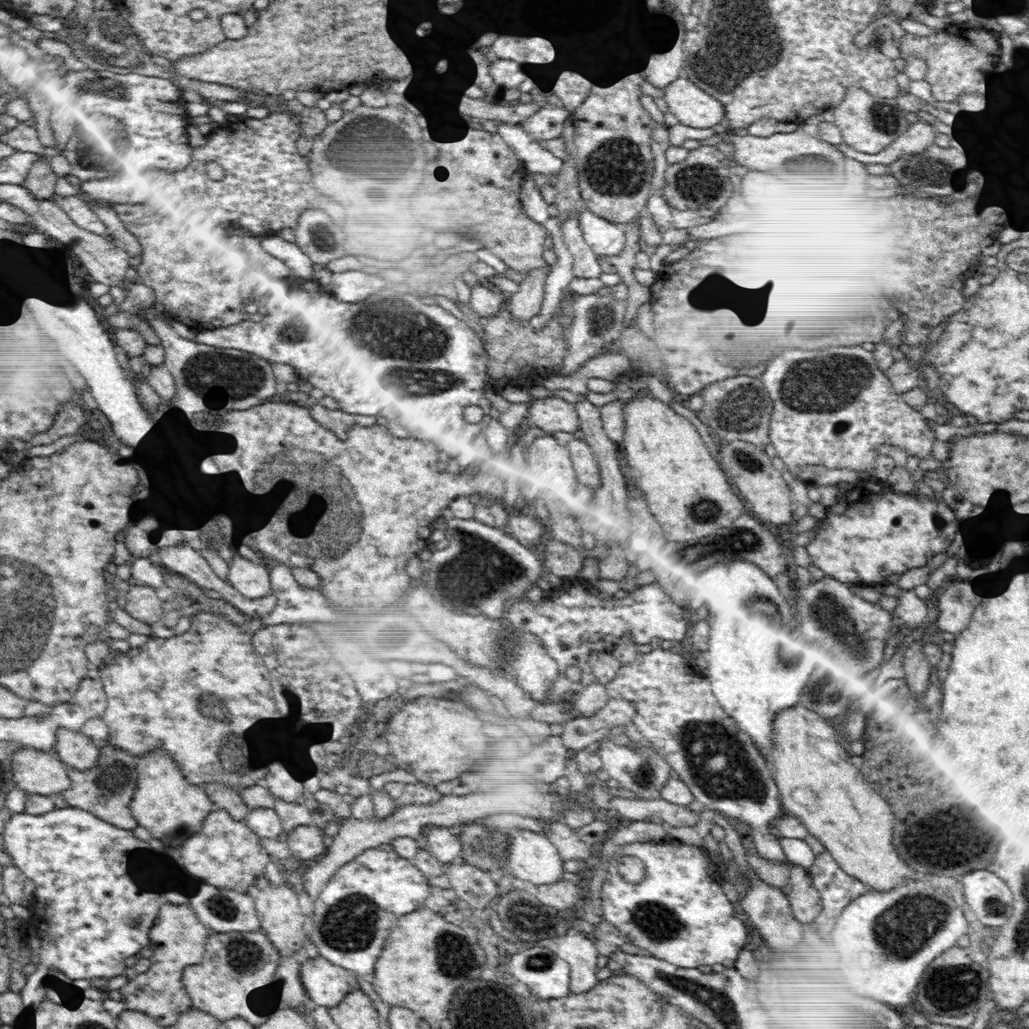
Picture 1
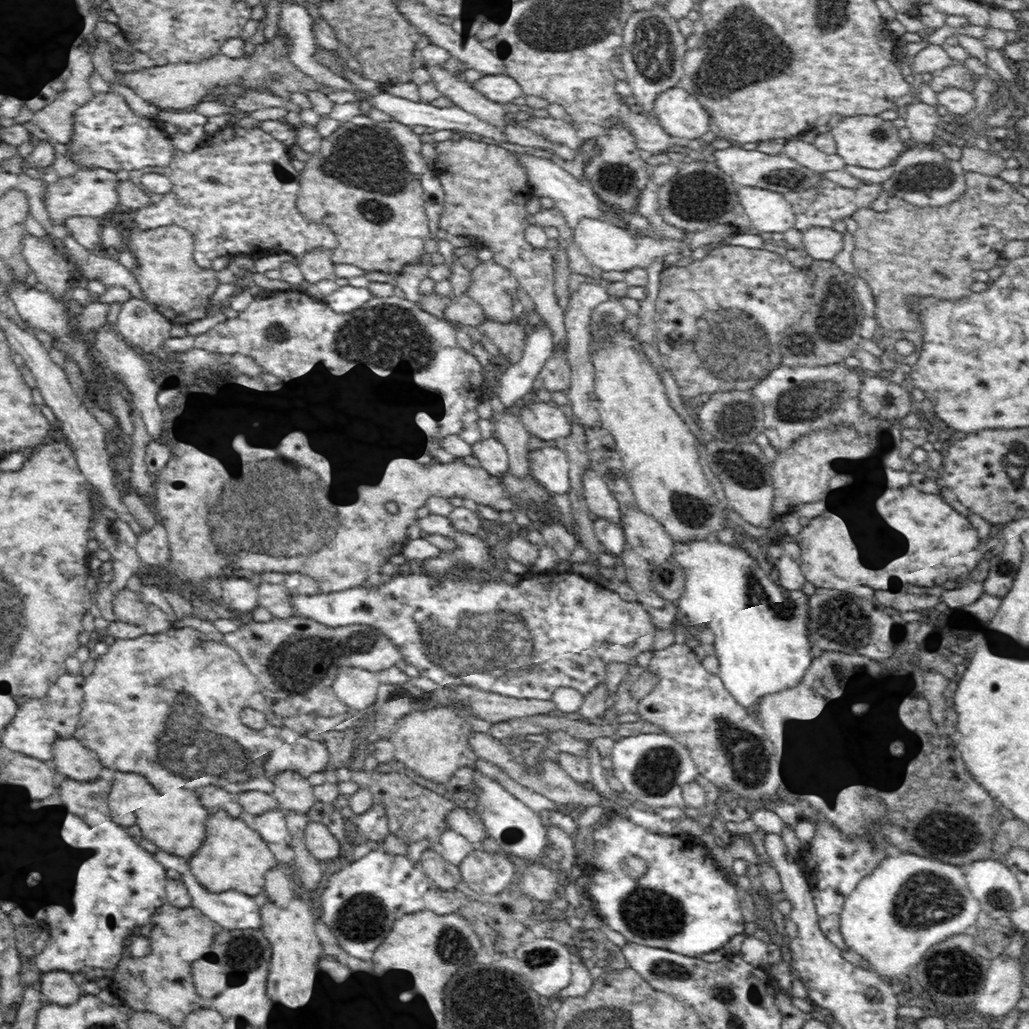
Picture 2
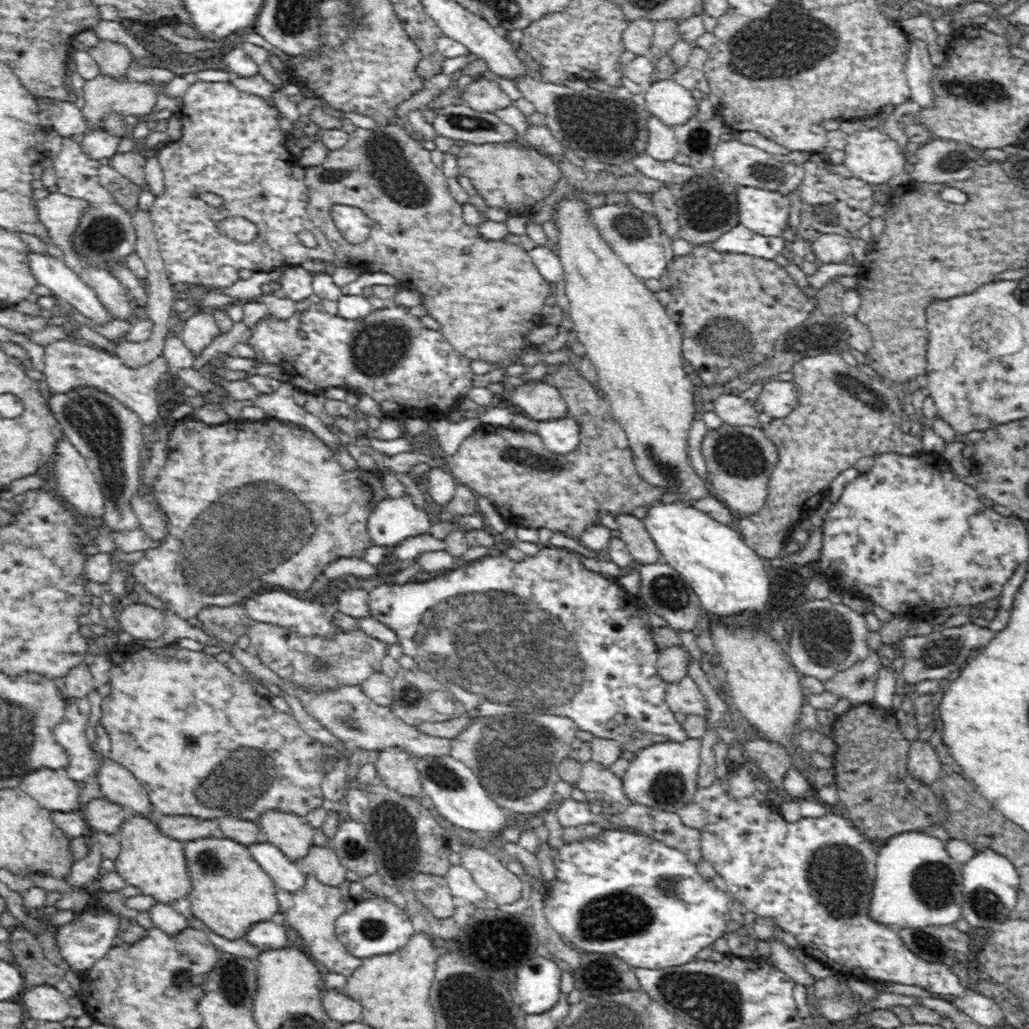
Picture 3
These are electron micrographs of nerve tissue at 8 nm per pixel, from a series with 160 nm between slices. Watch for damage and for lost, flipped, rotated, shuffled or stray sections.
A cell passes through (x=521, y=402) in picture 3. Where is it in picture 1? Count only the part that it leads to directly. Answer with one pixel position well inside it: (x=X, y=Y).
(x=555, y=415)

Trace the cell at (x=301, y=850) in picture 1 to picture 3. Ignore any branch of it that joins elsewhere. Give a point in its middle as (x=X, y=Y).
(x=323, y=865)

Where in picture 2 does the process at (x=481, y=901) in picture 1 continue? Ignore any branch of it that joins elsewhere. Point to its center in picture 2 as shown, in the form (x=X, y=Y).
(x=486, y=873)

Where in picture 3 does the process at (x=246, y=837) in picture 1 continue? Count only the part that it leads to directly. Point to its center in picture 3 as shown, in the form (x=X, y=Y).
(x=230, y=893)

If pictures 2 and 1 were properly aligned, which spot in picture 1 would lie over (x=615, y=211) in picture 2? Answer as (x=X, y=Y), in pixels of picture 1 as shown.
(x=617, y=201)

